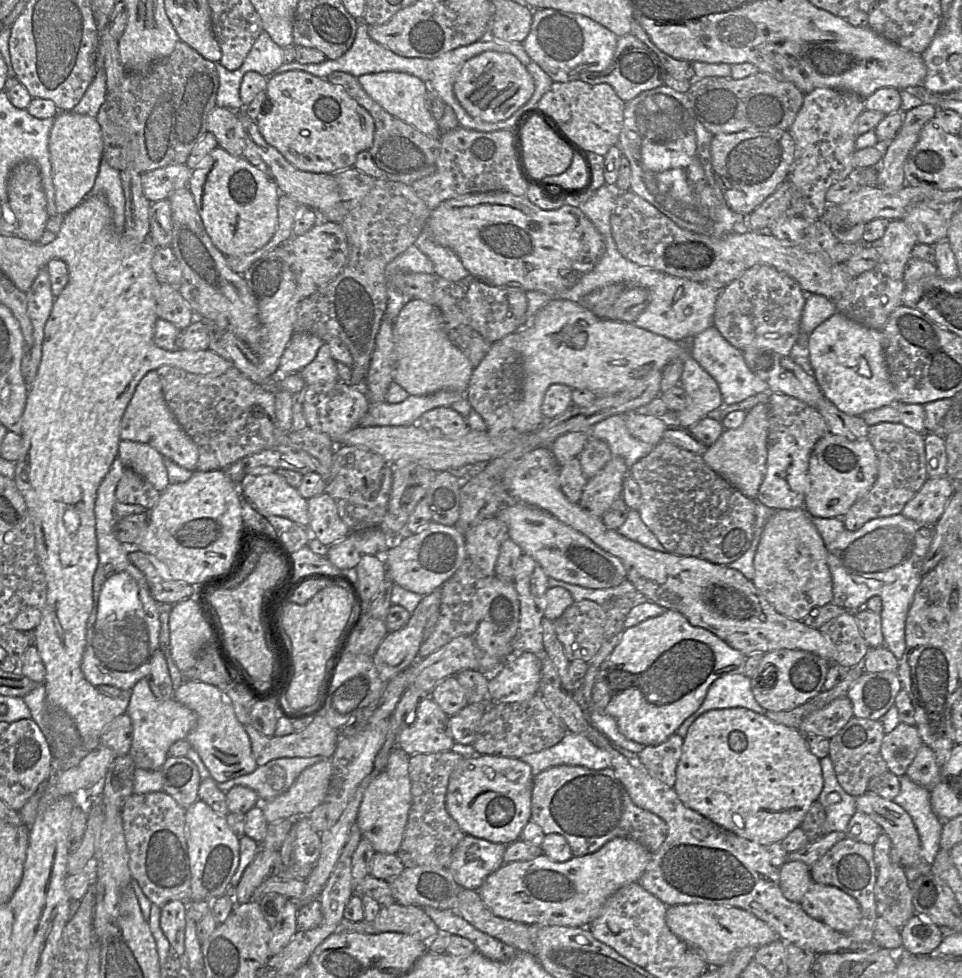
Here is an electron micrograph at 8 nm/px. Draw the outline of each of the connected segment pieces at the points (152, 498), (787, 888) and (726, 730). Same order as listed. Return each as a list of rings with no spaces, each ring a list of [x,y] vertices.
[[[126,468],[115,491],[116,499],[126,504],[137,504],[152,510],[160,497],[158,492],[147,480]]]
[[[790,861],[779,870],[783,896],[791,902],[800,903],[812,884],[810,867],[800,861]]]
[[[736,707],[709,710],[689,727],[683,739],[674,790],[688,808],[721,828],[768,846],[781,842],[800,827],[808,810],[818,800],[823,785],[820,760],[810,752],[804,734],[752,710]]]

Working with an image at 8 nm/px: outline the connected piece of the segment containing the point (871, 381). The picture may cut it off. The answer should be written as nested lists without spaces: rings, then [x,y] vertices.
[[[836,311],[808,335],[808,352],[815,376],[826,399],[843,413],[862,413],[897,403],[882,345],[882,330],[859,324]]]

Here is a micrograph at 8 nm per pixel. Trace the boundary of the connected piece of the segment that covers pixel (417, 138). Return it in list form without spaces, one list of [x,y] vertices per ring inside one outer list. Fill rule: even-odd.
[[[335,71],[326,79],[334,85],[341,86],[350,97],[365,108],[373,117],[374,139],[368,151],[377,167],[387,174],[407,175],[436,164],[440,150],[439,138],[429,137],[412,125],[388,113],[366,93],[357,77],[345,72]]]

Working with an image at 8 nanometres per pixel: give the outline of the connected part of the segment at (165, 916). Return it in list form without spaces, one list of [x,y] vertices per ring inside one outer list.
[[[173,900],[164,904],[160,926],[175,954],[182,957],[185,952],[186,903]]]

